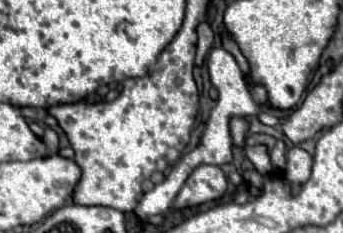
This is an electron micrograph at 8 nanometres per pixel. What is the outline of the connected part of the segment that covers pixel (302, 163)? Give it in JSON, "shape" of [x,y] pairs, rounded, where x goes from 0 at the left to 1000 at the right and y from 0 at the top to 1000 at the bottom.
{"shape":[[[848,631],[848,648],[837,657],[831,760],[843,777],[860,777],[860,794],[878,794],[883,777],[895,777],[901,734],[907,734],[907,665],[878,631]]]}

